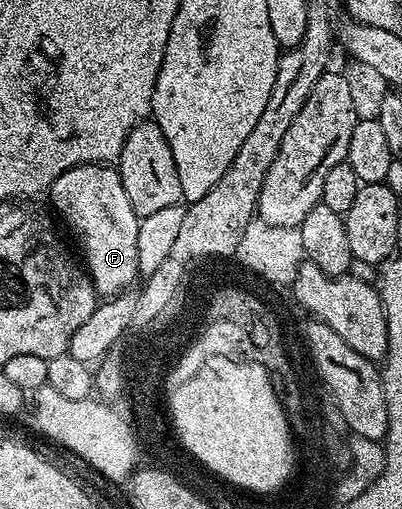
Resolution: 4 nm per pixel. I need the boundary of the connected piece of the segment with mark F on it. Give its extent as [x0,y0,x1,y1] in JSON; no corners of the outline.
[49,163,141,297]

